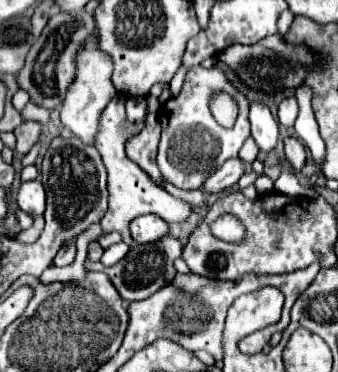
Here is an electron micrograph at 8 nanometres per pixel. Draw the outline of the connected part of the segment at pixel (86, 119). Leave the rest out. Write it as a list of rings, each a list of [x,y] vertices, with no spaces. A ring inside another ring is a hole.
[[[93,35],[93,39],[85,43],[85,49],[81,51],[81,55],[77,55],[77,79],[73,81],[73,87],[69,87],[67,97],[61,105],[63,127],[67,127],[85,145],[95,145],[101,113],[107,107],[107,103],[117,95],[117,91],[113,91],[113,85],[111,85],[111,71],[113,71],[111,59],[103,51],[99,51],[97,35]]]

